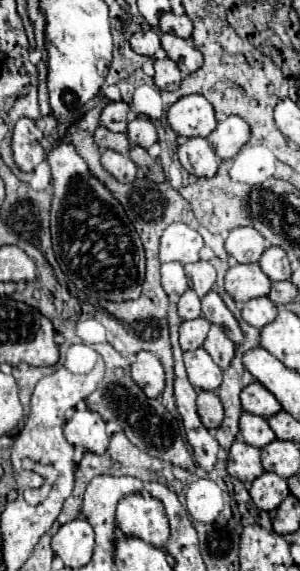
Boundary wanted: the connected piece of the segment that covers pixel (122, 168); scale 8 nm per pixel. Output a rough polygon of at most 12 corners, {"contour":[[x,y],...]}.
{"contour":[[103,150],[101,164],[119,182],[139,170],[127,154]]}

